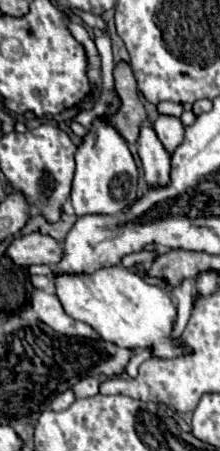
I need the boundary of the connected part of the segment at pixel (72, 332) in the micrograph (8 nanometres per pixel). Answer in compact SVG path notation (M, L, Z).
M35 290L33 292L33 310L39 314L39 318L51 326L55 332L65 334L65 336L79 336L79 338L91 338L91 340L101 340L97 332L79 320L73 320L71 316L65 314L59 298L53 292L45 290Z

